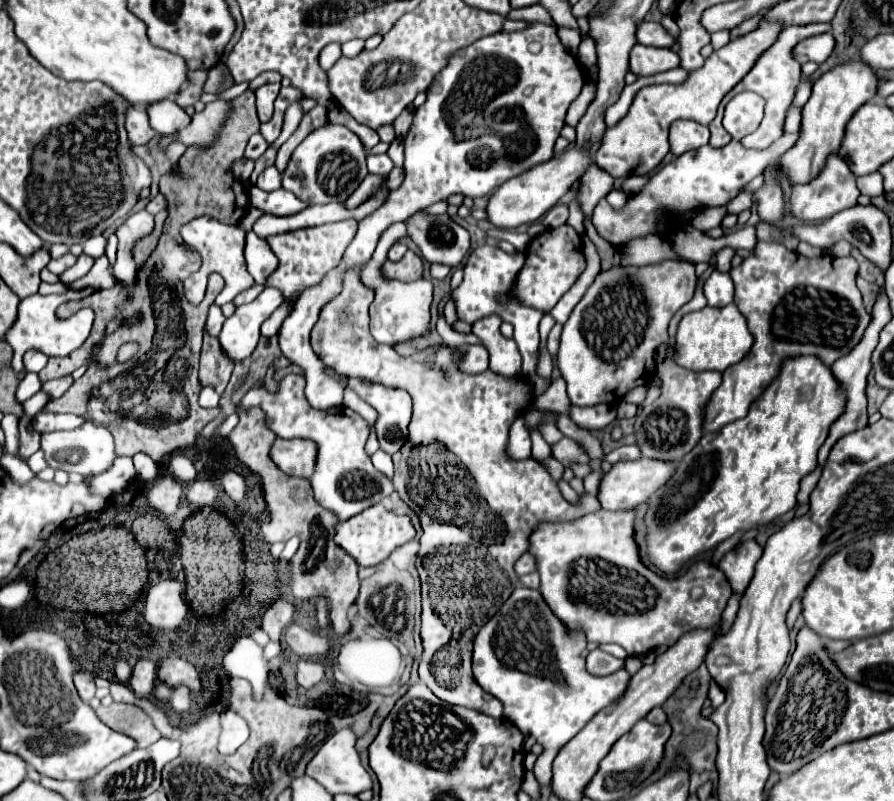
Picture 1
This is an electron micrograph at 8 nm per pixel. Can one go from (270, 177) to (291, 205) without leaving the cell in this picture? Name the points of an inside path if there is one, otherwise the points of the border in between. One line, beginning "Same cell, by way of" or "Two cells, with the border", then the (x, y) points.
Two cells, with the border (256, 185), (258, 188), (260, 188), (260, 190), (265, 190), (266, 192), (273, 192), (274, 190), (279, 190), (281, 187)

